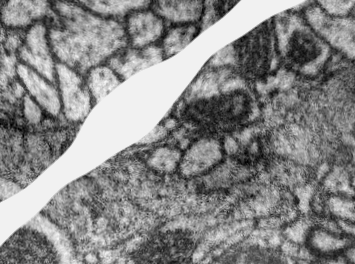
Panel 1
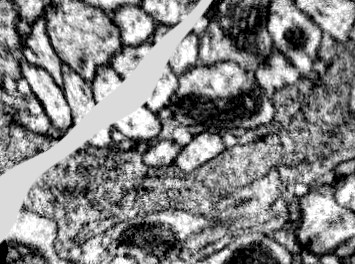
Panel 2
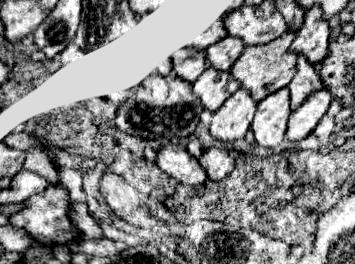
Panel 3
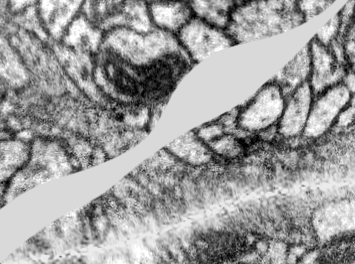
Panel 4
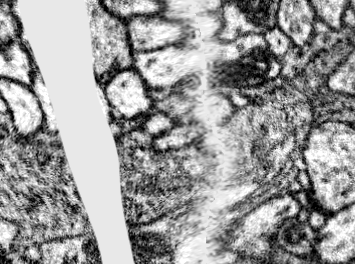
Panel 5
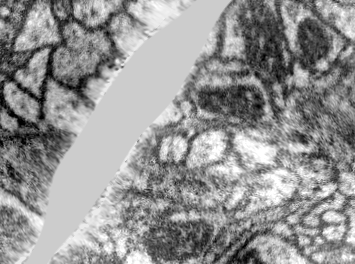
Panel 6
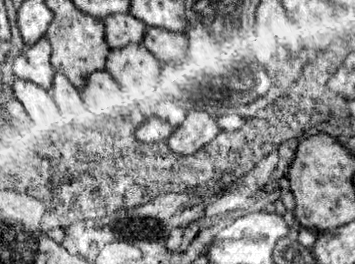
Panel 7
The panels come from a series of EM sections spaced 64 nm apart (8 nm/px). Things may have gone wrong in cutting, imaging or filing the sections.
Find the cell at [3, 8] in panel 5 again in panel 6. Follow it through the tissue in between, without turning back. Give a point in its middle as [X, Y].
[39, 28]

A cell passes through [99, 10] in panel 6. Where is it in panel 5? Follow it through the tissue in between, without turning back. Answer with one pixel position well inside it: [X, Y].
[122, 1]

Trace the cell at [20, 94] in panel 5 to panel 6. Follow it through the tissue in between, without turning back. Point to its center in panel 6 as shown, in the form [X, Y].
[22, 105]

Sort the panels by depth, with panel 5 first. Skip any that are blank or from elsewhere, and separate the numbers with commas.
5, 7, 4, 2, 3, 1, 6

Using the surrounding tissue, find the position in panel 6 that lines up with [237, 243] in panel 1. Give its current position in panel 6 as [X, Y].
[246, 238]

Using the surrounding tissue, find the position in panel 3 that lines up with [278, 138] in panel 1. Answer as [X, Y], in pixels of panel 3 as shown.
[98, 138]

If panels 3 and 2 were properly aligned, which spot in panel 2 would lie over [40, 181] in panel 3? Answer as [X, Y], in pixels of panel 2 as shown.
[336, 195]

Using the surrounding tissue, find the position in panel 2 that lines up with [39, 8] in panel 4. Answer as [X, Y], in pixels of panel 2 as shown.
[316, 35]

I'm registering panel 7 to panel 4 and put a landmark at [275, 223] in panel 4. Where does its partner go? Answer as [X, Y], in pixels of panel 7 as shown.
[86, 207]

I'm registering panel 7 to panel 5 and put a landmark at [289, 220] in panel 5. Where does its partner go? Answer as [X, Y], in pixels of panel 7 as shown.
[276, 237]

